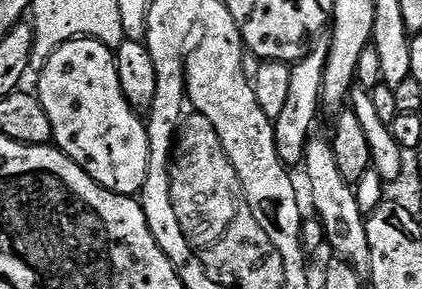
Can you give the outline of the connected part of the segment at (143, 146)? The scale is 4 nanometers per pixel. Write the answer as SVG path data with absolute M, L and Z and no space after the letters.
M71 39L67 43L55 48L55 52L45 60L42 64L43 72L39 75L39 91L37 90L37 98L39 103L45 109L45 113L51 122L51 133L53 136L54 146L72 159L72 161L83 168L95 182L109 191L114 191L116 195L134 196L136 193L142 192L143 182L147 180L147 166L149 165L149 157L151 156L151 138L147 136L147 123L139 120L136 108L127 102L125 93L121 89L121 81L119 80L119 70L115 68L115 51L102 43L99 39Z

